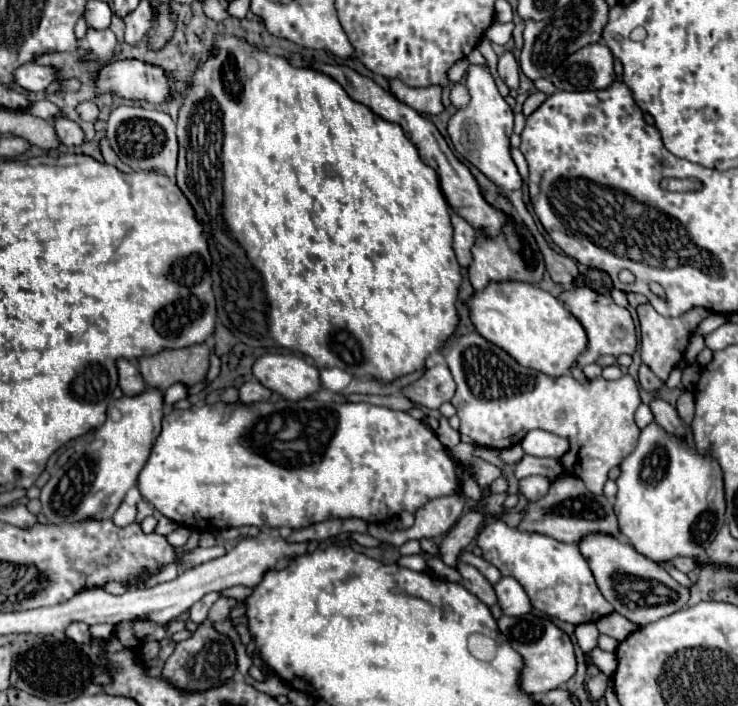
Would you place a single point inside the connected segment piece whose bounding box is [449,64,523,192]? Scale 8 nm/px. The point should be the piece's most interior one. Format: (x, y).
(480, 132)

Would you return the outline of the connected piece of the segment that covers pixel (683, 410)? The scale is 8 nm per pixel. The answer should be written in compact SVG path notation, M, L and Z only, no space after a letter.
M683 390L679 400L677 400L677 414L685 424L691 424L693 414L695 414L695 404L693 404L693 394Z

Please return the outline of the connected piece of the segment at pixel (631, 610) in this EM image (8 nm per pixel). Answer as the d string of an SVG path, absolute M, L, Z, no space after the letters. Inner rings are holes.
M589 534L579 542L579 550L583 552L583 556L589 562L589 568L593 572L593 578L601 590L601 594L605 596L605 600L615 608L617 614L625 616L631 624L635 624L637 628L647 626L649 622L655 622L663 616L669 616L677 610L681 610L689 598L689 588L685 586L677 586L677 582L667 574L665 568L661 568L657 562L645 558L643 554L639 554L633 546L627 544L627 540L623 540L621 536L607 536L607 534ZM647 582L661 582L667 588L671 588L673 592L677 592L677 600L669 600L665 604L657 604L657 606L647 606L645 604L645 594L647 594Z

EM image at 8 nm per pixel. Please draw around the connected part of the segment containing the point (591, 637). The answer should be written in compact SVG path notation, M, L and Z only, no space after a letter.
M593 622L579 624L575 628L575 638L577 638L583 652L589 652L589 650L593 650L597 646L597 636L599 636L599 630L597 630L597 626Z

